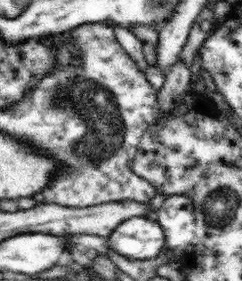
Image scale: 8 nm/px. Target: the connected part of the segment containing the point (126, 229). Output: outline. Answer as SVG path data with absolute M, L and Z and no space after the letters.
M154 218L127 219L106 239L113 250L129 259L157 257L165 248L163 228Z

